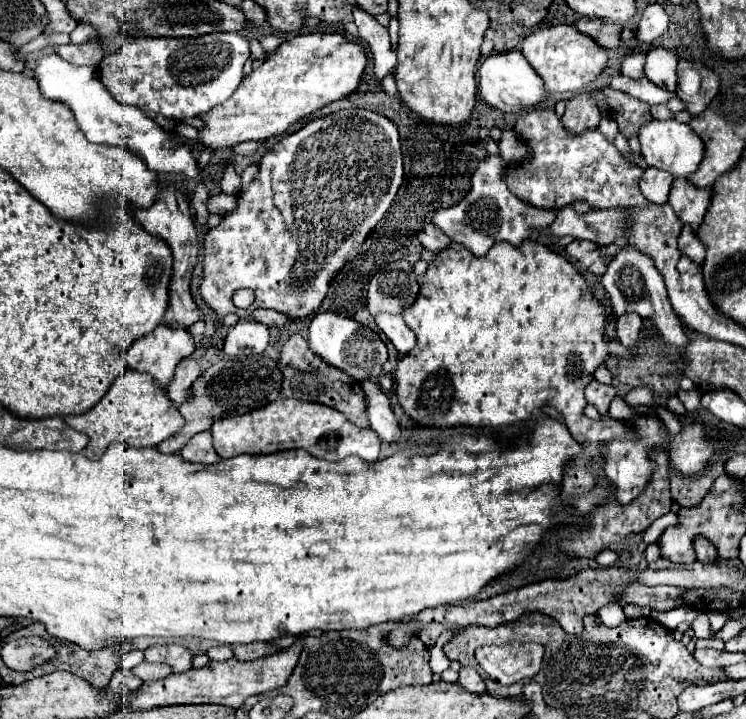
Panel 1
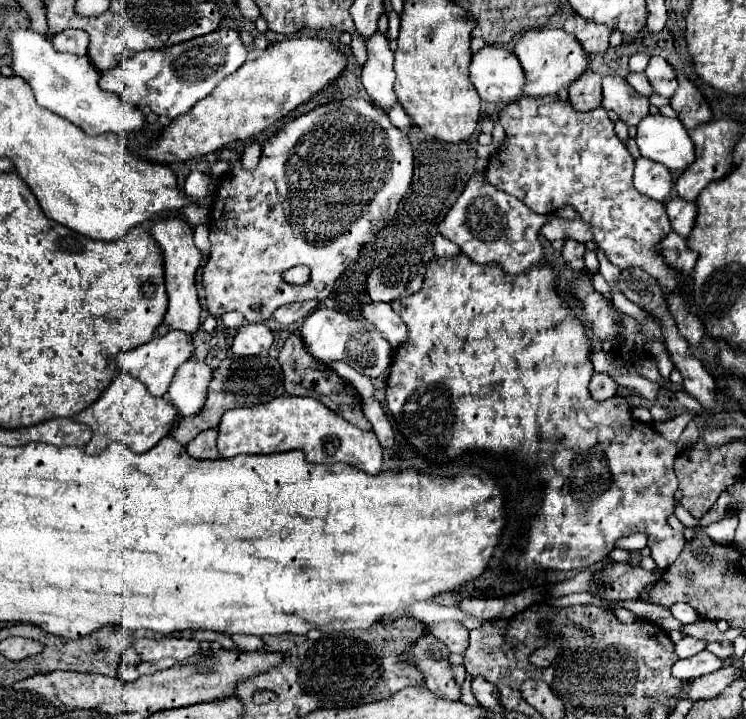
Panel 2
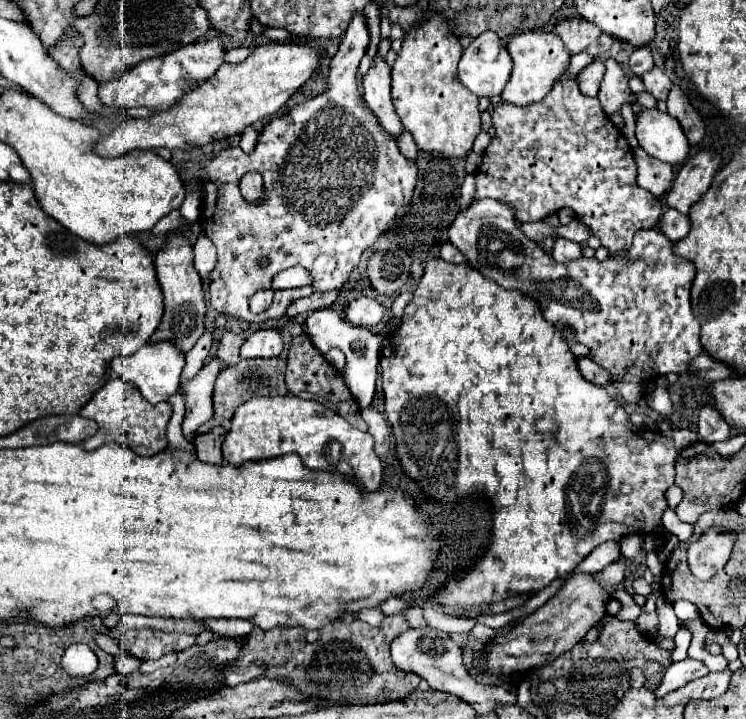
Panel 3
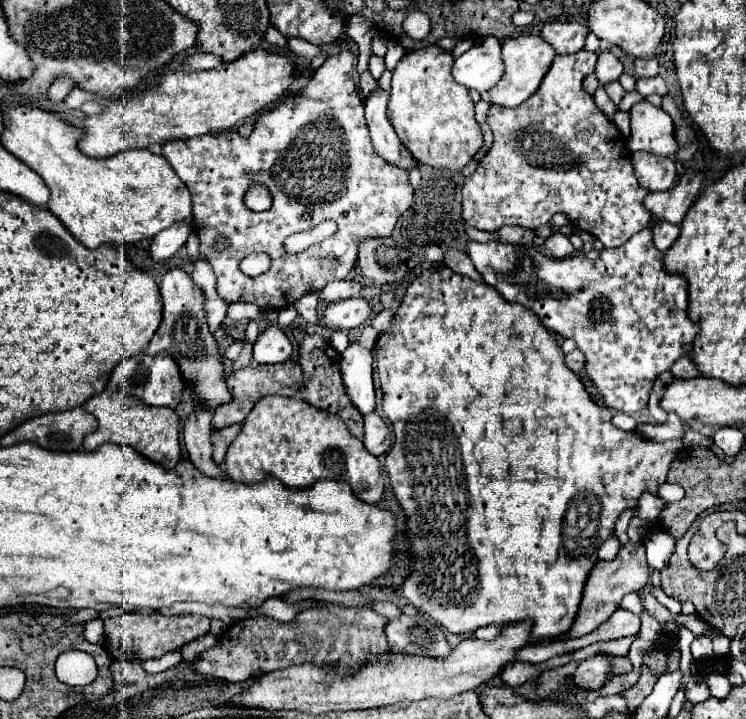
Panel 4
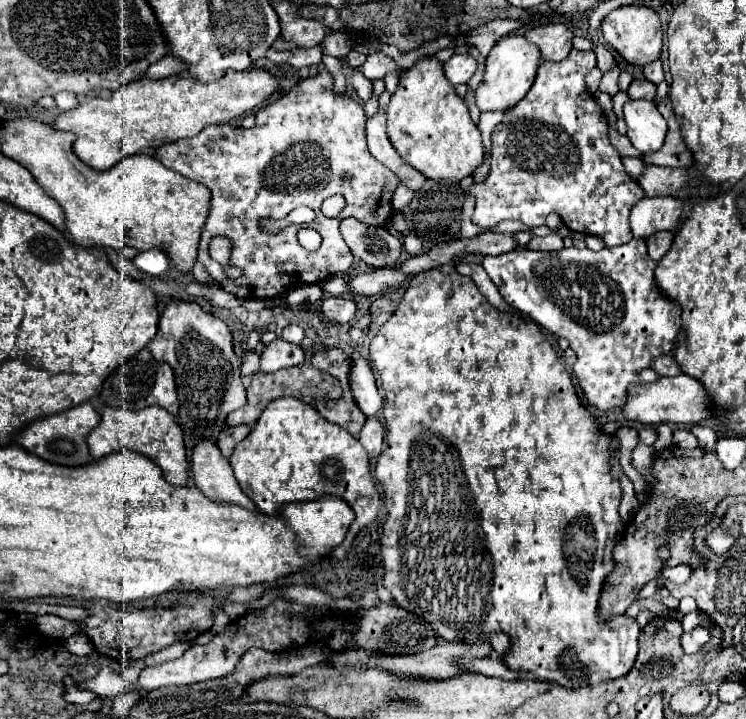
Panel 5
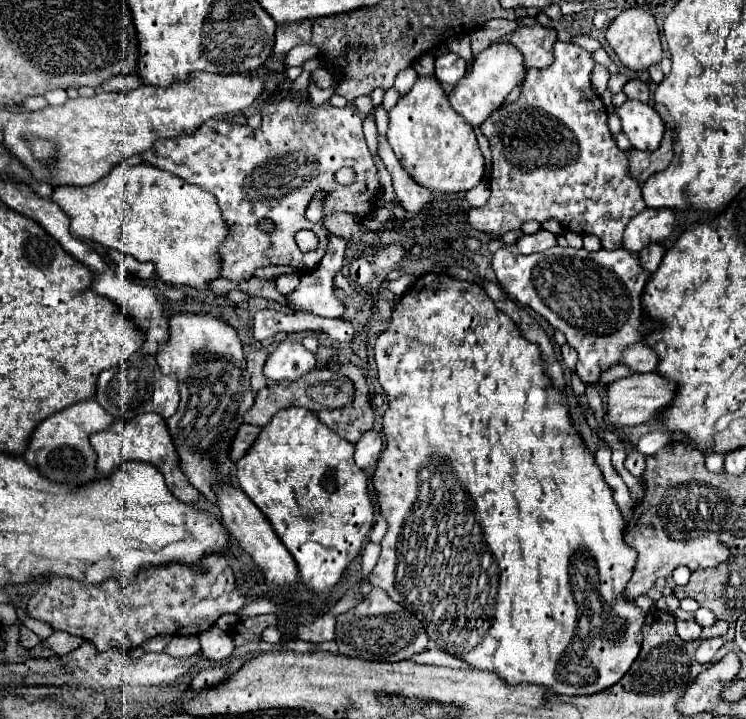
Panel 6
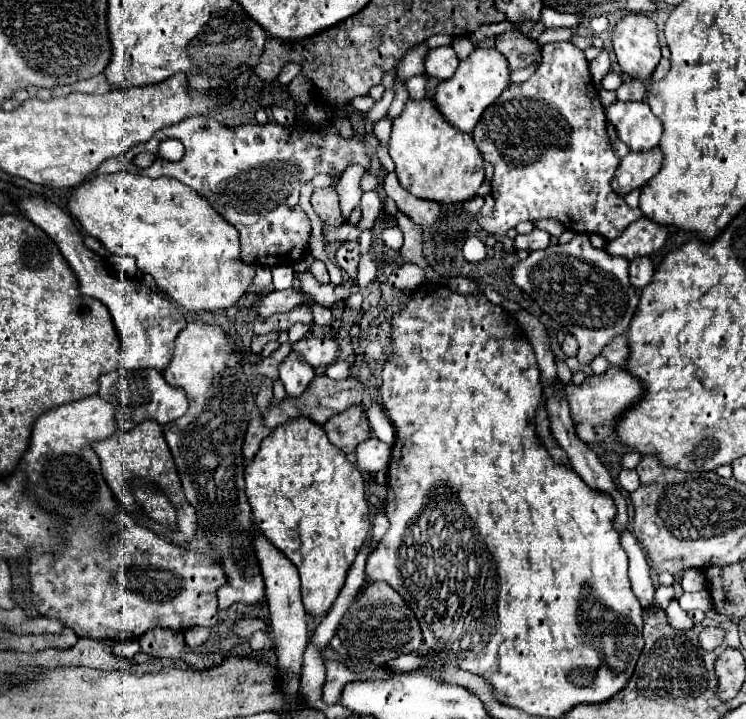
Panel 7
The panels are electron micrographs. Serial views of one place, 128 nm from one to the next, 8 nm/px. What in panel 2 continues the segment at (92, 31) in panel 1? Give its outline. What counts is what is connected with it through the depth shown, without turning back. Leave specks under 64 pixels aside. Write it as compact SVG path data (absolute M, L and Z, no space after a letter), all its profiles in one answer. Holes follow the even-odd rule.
M64 30L64 32L54 36L52 44L58 52L86 54L86 50L88 50L88 32L84 32L84 30Z

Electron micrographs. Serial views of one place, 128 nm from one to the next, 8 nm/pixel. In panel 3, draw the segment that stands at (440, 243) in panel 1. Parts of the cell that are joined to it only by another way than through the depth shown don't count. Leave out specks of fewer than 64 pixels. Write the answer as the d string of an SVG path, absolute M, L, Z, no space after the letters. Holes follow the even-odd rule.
M450 242L442 244L442 248L440 248L440 256L442 256L446 262L454 262L454 264L464 264L464 262L466 262L464 254L462 254L456 246L452 246Z

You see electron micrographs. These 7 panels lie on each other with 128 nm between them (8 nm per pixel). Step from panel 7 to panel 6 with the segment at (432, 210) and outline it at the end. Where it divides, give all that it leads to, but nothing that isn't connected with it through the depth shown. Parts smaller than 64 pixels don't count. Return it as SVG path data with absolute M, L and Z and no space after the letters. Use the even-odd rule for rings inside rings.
M378 134L378 156L384 162L384 166L390 172L390 176L392 176L392 184L394 184L396 196L400 198L402 206L412 214L420 212L426 206L426 202L430 200L430 190L420 186L420 184L416 184L408 176L408 172L404 172L400 160L396 158L392 148L388 146L388 140L382 134Z

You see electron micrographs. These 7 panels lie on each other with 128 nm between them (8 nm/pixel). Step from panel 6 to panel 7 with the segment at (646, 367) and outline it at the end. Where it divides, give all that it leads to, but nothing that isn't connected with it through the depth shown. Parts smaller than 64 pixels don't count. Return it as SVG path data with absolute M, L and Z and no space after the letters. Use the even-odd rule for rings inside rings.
M624 334L618 336L618 338L614 338L614 340L602 350L602 356L604 356L610 364L620 366L620 368L626 366L628 354L630 354L630 348L628 348L628 340L626 340Z

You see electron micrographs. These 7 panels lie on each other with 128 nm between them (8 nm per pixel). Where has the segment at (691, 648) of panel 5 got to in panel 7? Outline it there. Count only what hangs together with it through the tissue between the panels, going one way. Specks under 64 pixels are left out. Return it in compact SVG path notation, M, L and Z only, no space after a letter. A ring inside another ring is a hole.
M676 600L668 606L666 614L668 614L668 622L670 622L672 628L676 628L676 630L692 630L692 628L694 628L694 622L692 622L692 620L688 618L688 614L678 606Z

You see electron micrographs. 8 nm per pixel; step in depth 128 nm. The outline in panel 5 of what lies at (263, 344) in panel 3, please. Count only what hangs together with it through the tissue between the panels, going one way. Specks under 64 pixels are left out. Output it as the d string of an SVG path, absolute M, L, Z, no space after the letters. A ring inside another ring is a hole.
M280 336L266 344L264 352L260 354L260 370L262 372L276 372L280 368L298 366L304 362L304 352L300 346L282 340Z

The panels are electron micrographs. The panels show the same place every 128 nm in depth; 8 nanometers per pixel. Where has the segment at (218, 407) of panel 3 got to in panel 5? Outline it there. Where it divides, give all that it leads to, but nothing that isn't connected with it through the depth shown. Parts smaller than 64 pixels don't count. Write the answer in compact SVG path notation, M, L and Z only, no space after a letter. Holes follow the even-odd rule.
M300 364L296 368L284 368L280 372L270 372L270 374L254 372L250 376L250 380L252 382L246 388L246 398L248 398L246 404L240 410L234 410L234 412L230 412L226 416L226 426L238 426L238 424L248 424L250 426L250 424L254 424L258 420L258 416L262 414L262 410L266 408L266 404L270 400L278 398L278 396L294 396L294 398L298 398L298 400L302 400L306 404L314 402L314 398L318 398L318 396L332 398L332 400L342 396L340 382L334 376L330 376L328 372L320 372L320 370L316 370L316 368L308 366L308 364Z

